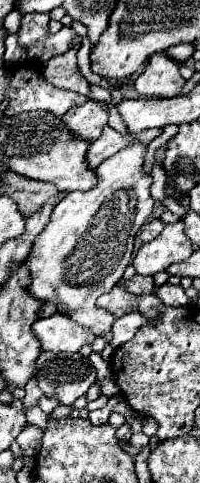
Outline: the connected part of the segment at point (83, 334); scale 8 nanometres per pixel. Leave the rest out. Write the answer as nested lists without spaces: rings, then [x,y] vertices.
[[[53,314],[49,318],[35,320],[31,330],[41,342],[41,350],[51,352],[79,352],[81,346],[91,344],[95,338],[89,328],[75,324],[69,316],[63,314]]]

